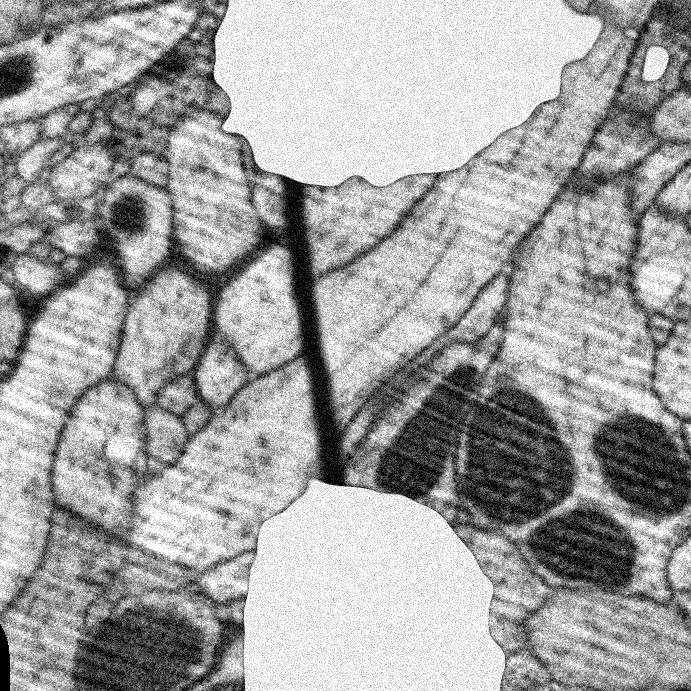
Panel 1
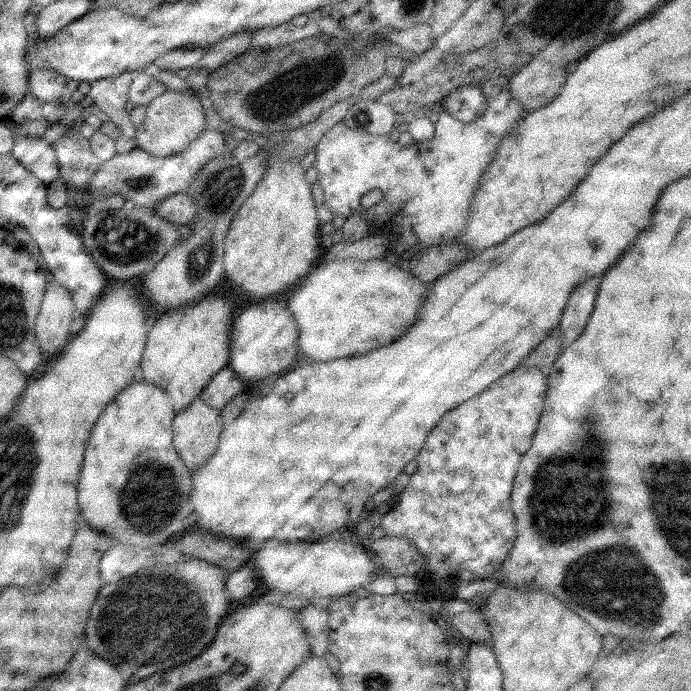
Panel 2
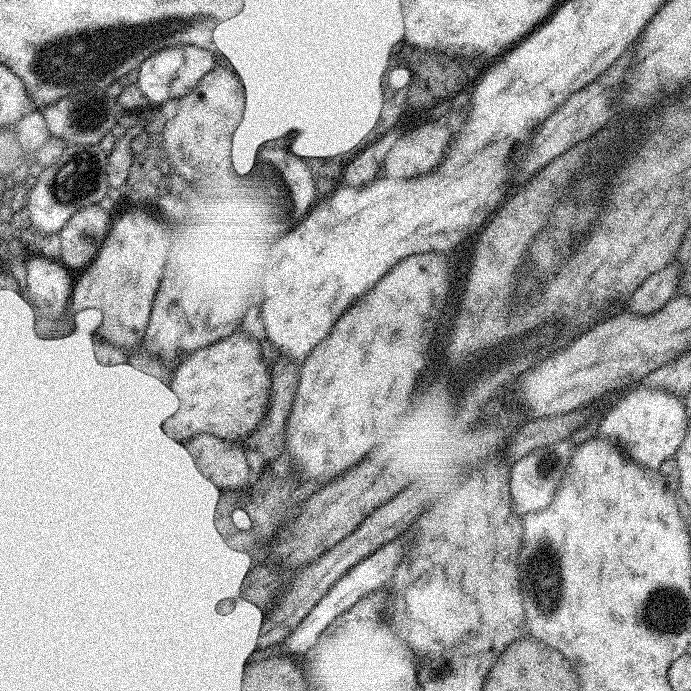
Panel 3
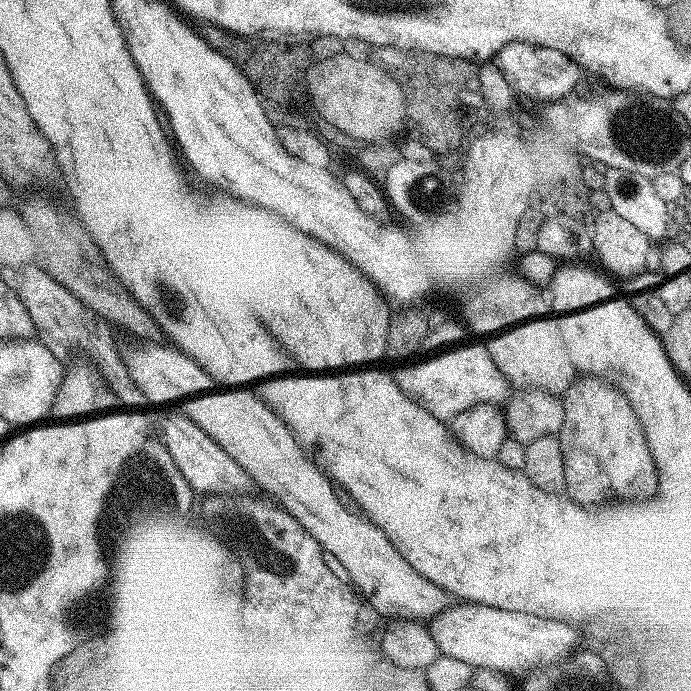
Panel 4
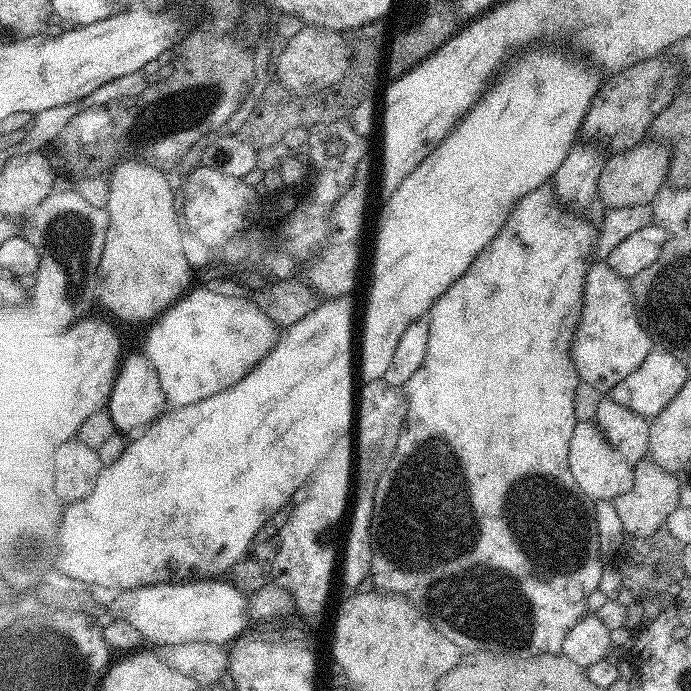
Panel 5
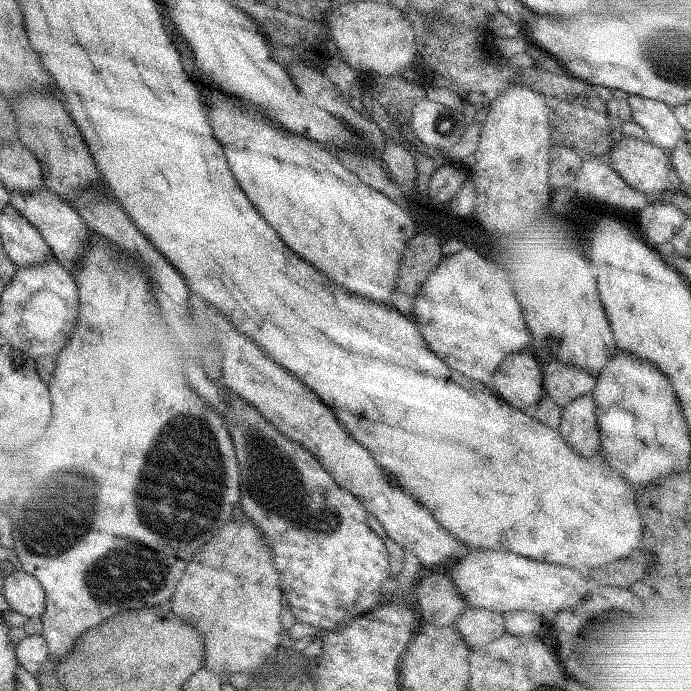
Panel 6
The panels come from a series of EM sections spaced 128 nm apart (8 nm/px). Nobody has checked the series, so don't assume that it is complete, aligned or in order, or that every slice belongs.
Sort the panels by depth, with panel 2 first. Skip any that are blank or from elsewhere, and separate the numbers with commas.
2, 5, 1, 6, 4, 3

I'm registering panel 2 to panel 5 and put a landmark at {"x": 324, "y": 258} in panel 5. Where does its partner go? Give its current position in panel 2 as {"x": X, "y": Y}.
{"x": 445, "y": 224}

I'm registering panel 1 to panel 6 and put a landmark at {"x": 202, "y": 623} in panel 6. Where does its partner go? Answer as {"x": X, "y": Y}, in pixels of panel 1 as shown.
{"x": 508, "y": 604}

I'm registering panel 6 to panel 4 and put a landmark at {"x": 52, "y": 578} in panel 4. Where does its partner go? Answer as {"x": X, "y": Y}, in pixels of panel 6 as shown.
{"x": 96, "y": 546}

